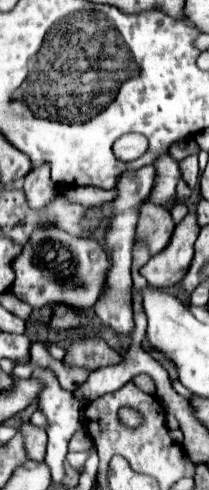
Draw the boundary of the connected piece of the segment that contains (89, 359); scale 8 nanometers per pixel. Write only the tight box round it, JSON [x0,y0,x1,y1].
[68,338,122,370]

